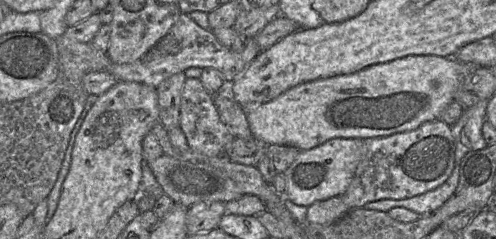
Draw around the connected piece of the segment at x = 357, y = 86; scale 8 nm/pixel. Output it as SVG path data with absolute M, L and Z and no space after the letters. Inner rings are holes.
M410 55L351 74L304 82L267 103L244 108L251 133L259 141L309 150L333 138L384 137L439 119L465 75L466 65L455 58Z

